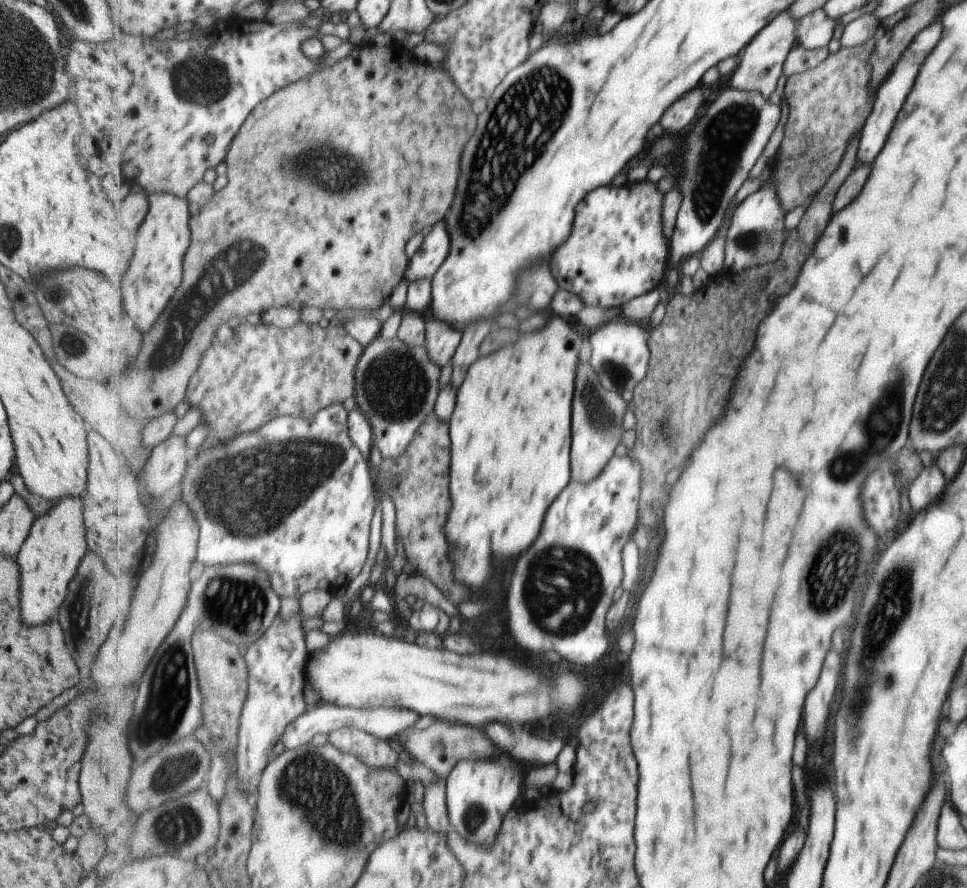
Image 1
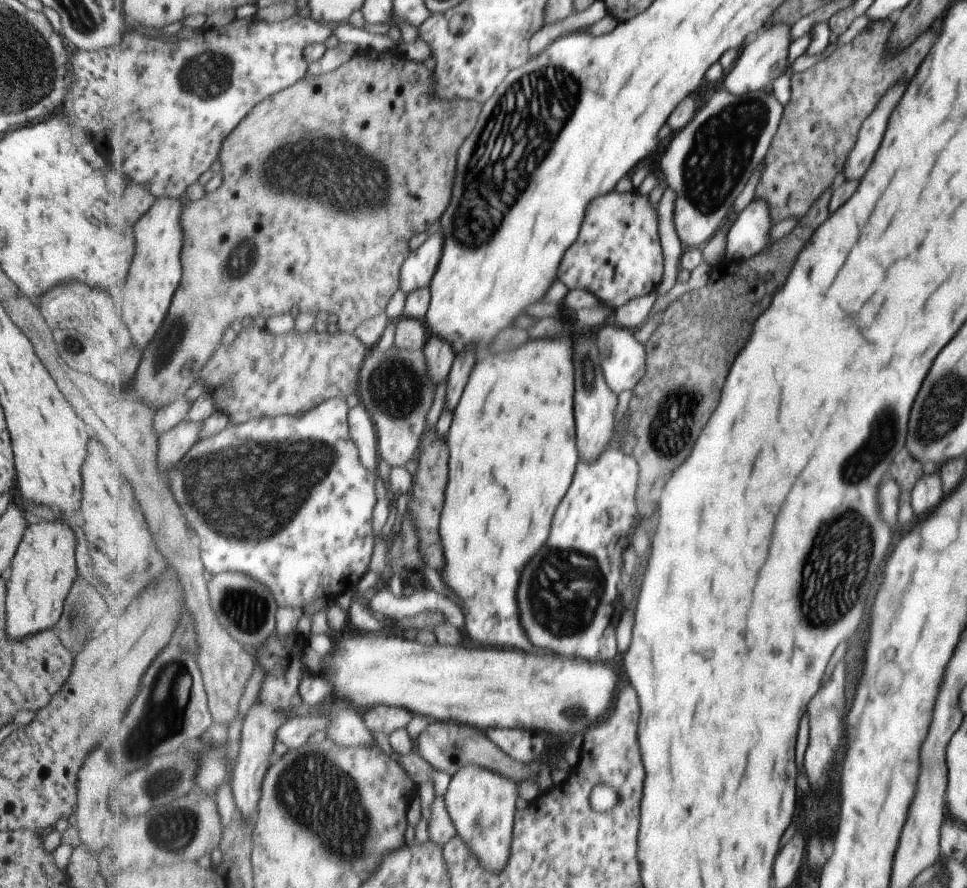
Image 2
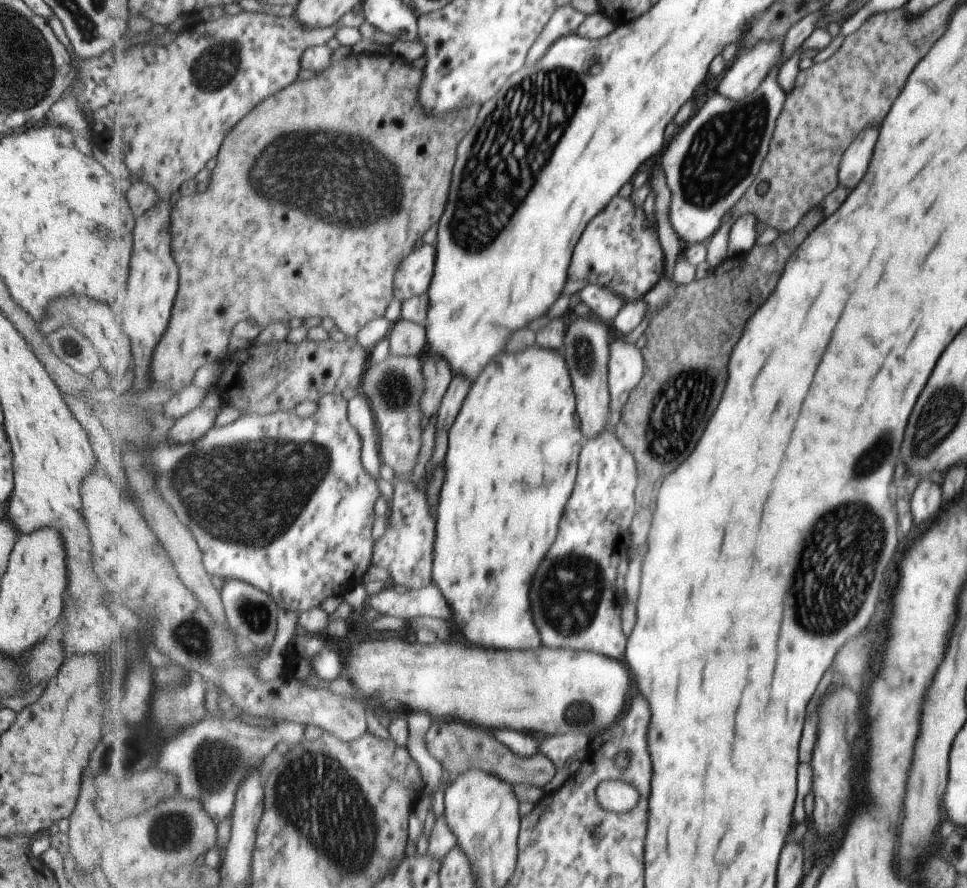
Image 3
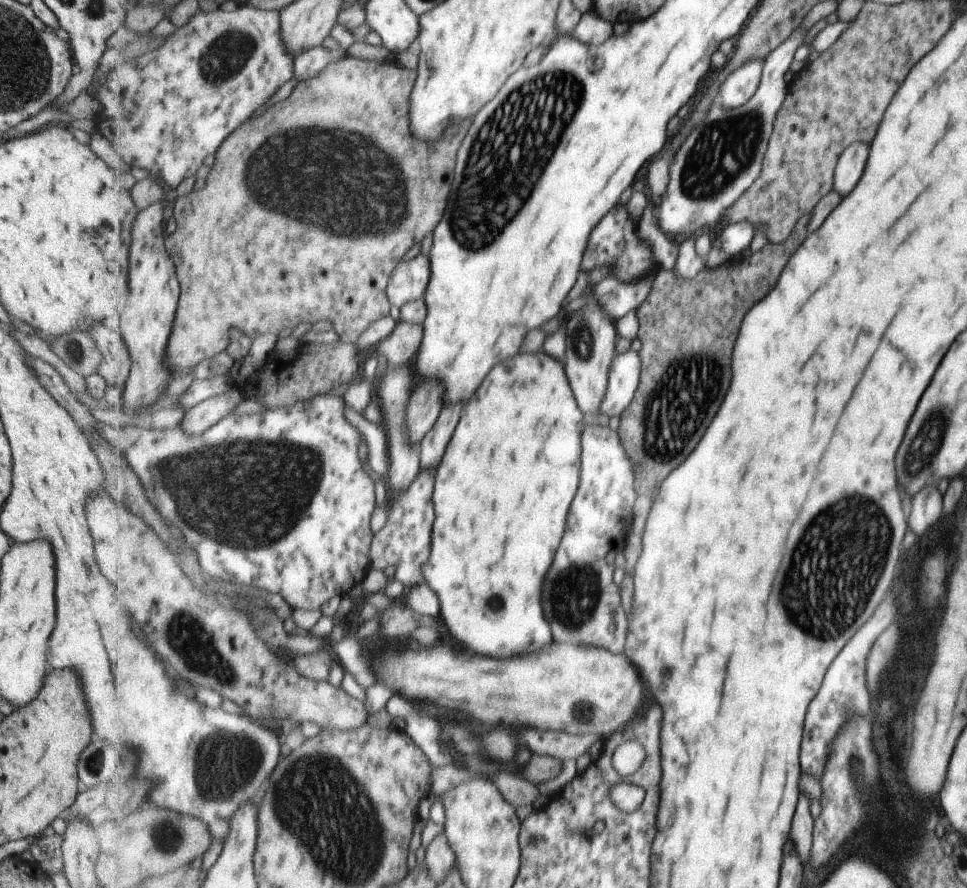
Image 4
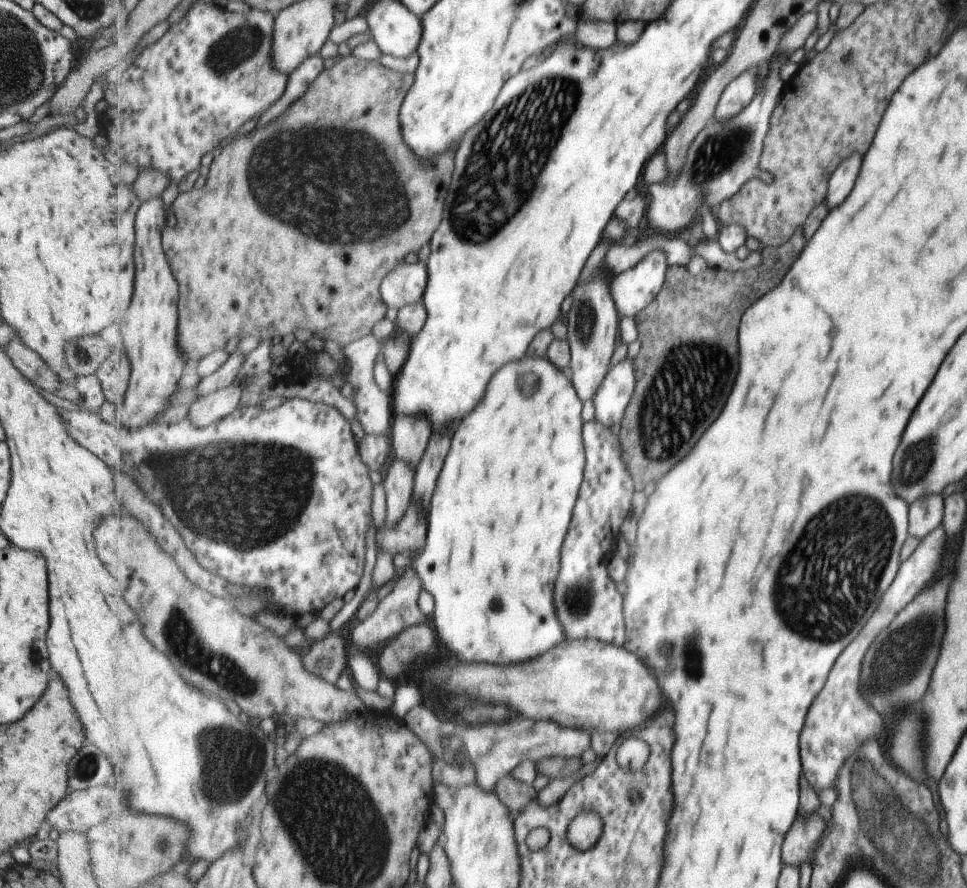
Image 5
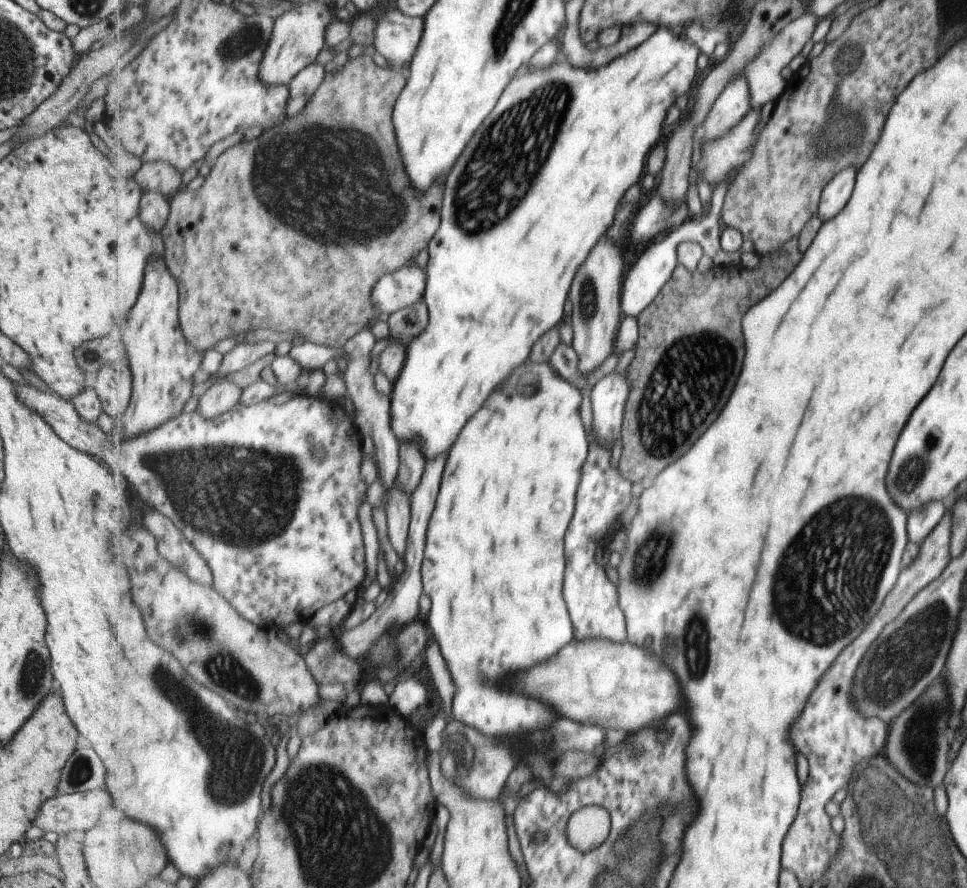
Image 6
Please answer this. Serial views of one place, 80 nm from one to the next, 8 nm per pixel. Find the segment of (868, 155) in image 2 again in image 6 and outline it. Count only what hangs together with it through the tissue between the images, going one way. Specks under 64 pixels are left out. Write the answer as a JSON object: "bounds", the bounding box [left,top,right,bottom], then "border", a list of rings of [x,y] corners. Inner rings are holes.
{"bounds":[816,167,855,223],"border":[[[845,167],[824,186],[820,209],[816,210],[823,223],[827,222],[831,216],[835,216],[843,208],[843,204],[849,200],[851,188],[853,188],[853,176],[855,176],[855,168]]]}

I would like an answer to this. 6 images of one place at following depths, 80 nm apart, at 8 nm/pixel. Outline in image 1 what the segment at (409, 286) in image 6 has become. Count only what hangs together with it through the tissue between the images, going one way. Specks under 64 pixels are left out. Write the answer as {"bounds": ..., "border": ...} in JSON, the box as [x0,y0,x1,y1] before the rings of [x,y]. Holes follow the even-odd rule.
{"bounds":[406,220,452,282],"border":[[[445,220],[438,222],[424,237],[422,245],[411,258],[406,272],[408,282],[433,278],[452,249],[452,236]]]}

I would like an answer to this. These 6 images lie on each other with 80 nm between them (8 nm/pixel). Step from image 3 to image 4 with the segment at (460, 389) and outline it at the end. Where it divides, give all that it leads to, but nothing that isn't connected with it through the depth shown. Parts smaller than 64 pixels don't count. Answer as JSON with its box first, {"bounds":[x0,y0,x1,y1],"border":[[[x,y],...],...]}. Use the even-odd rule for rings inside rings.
{"bounds":[420,405,463,468],"border":[[[445,405],[435,426],[422,438],[420,452],[421,468],[437,467],[442,463],[447,447],[453,438],[457,424],[461,420],[463,406]]]}

